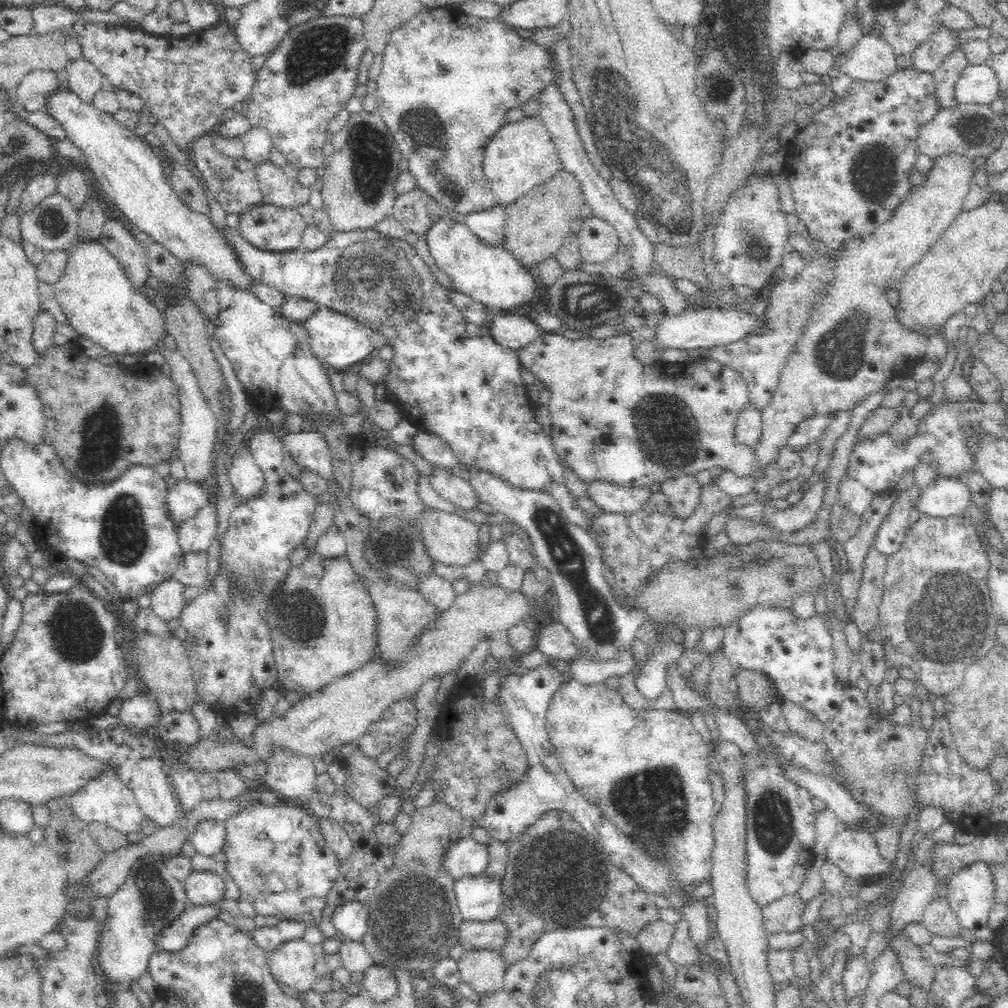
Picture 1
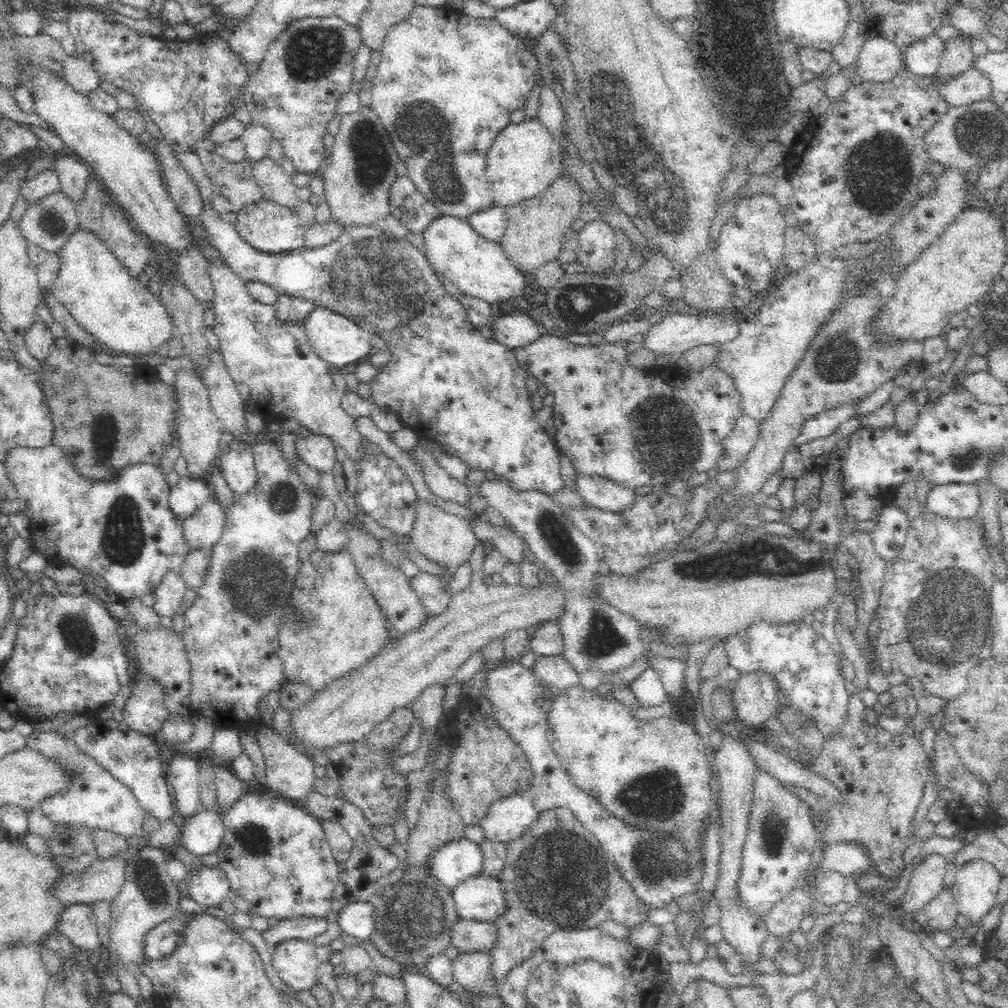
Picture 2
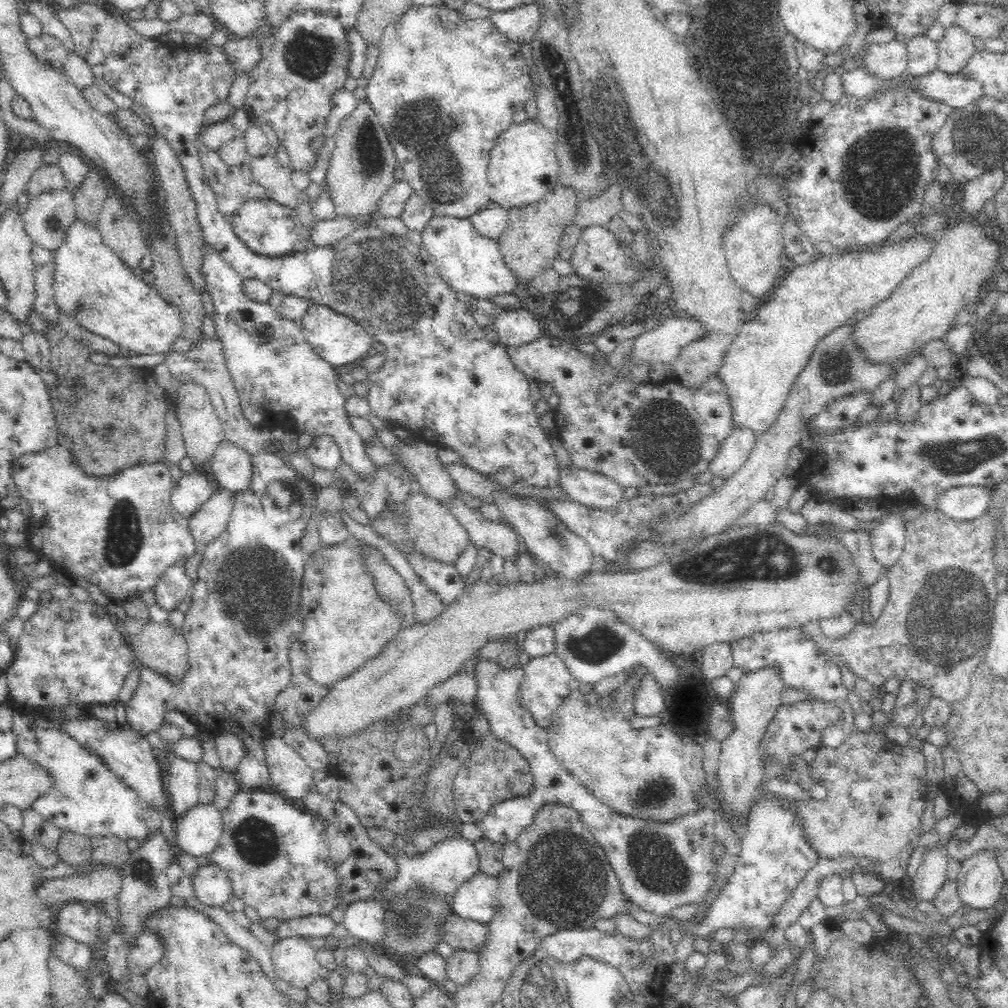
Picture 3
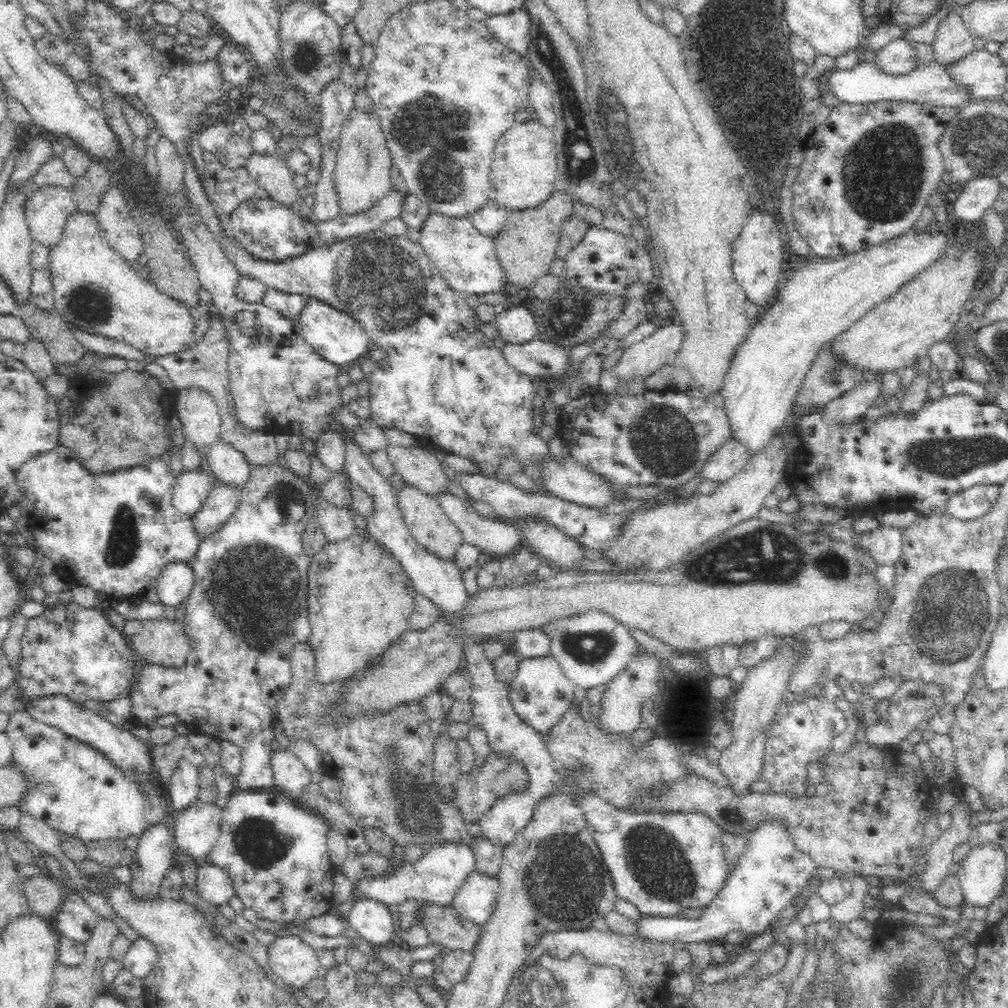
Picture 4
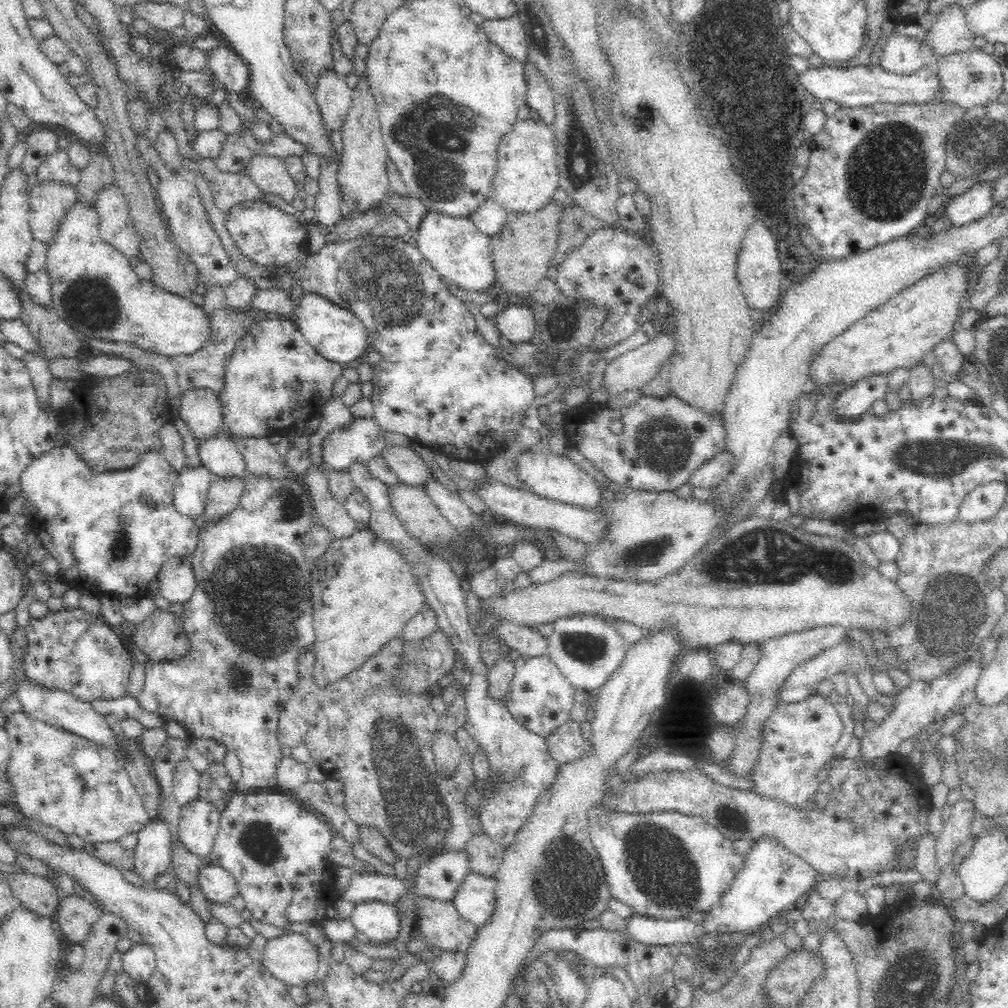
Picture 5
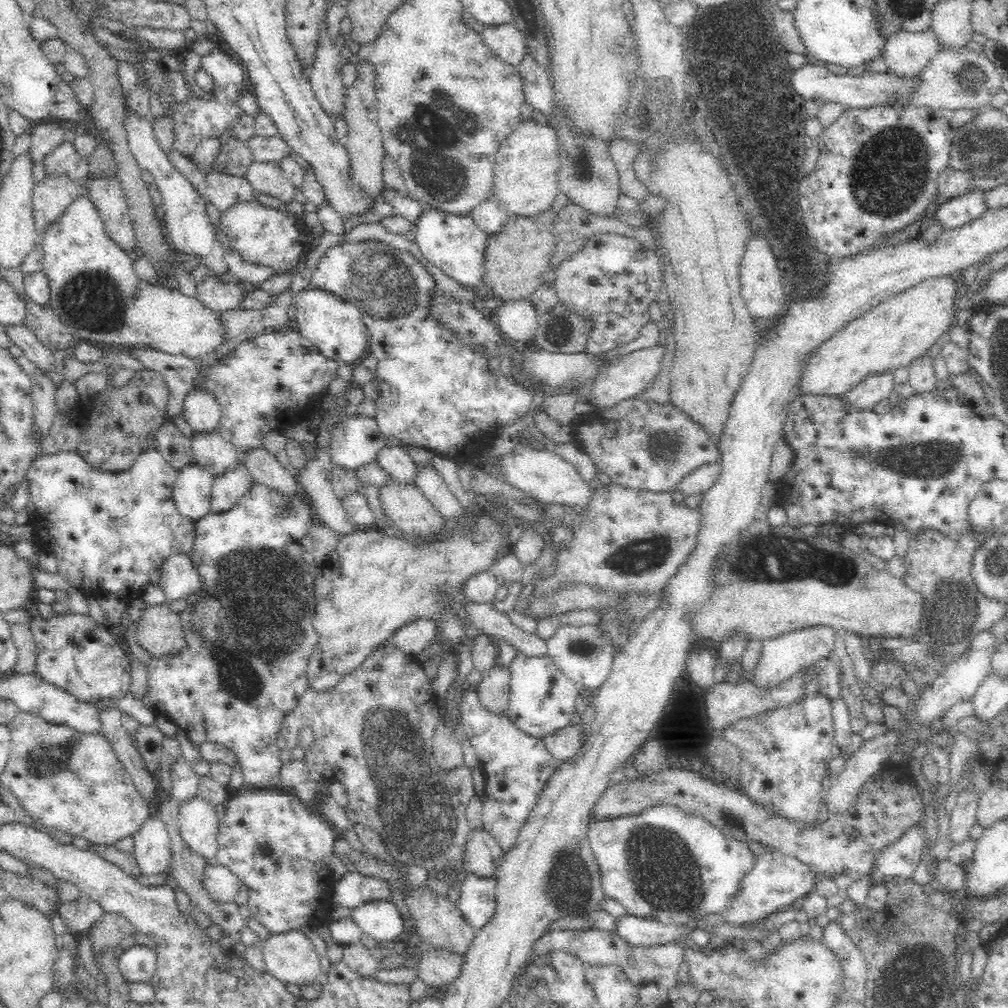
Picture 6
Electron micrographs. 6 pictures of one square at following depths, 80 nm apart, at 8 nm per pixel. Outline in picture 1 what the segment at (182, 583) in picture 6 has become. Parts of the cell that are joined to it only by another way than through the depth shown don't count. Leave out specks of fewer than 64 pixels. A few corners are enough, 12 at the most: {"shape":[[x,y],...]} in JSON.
{"shape":[[161,581],[149,608],[165,623],[181,616],[185,585]]}

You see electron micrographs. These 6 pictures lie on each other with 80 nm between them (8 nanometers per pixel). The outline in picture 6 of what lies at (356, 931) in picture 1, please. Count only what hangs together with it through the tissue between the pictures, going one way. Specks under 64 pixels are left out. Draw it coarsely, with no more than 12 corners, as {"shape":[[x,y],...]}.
{"shape":[[390,901],[360,904],[350,913],[376,942],[396,941],[403,919]]}

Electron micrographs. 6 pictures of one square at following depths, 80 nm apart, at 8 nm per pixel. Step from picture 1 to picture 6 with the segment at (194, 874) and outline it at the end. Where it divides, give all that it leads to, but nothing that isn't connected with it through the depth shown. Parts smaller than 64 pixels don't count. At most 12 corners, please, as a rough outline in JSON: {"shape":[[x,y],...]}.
{"shape":[[211,863],[202,886],[212,900],[235,900],[241,884],[226,867]]}

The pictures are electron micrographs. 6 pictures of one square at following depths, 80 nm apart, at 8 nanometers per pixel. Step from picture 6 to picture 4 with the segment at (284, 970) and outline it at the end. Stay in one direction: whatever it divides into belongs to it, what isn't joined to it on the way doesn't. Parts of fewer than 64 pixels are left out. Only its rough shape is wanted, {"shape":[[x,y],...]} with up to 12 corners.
{"shape":[[298,936],[269,946],[269,964],[286,985],[317,976],[317,951]]}

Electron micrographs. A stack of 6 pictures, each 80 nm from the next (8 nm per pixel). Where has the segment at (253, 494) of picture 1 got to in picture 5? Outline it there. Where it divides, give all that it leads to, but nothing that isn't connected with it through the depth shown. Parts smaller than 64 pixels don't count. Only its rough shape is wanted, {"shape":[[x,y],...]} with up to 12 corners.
{"shape":[[224,436],[198,444],[212,476],[242,481],[243,454]]}

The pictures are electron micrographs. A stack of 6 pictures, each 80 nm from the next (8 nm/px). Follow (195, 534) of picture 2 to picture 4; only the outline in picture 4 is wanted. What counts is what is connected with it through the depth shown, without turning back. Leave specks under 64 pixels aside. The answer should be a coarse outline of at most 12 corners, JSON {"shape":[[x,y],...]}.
{"shape":[[214,480],[206,502],[190,517],[200,540],[234,514],[240,488]]}

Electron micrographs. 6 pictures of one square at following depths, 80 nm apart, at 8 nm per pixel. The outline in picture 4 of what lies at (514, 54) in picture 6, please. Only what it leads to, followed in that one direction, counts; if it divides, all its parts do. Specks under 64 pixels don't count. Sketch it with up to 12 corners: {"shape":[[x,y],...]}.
{"shape":[[525,6],[489,14],[485,23],[500,42],[523,57],[533,18]]}

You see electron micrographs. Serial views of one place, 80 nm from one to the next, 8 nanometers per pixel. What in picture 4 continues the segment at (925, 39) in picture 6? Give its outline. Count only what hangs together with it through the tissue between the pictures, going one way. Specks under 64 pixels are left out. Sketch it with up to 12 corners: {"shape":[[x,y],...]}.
{"shape":[[899,35],[876,49],[872,65],[884,75],[914,69],[910,43]]}

